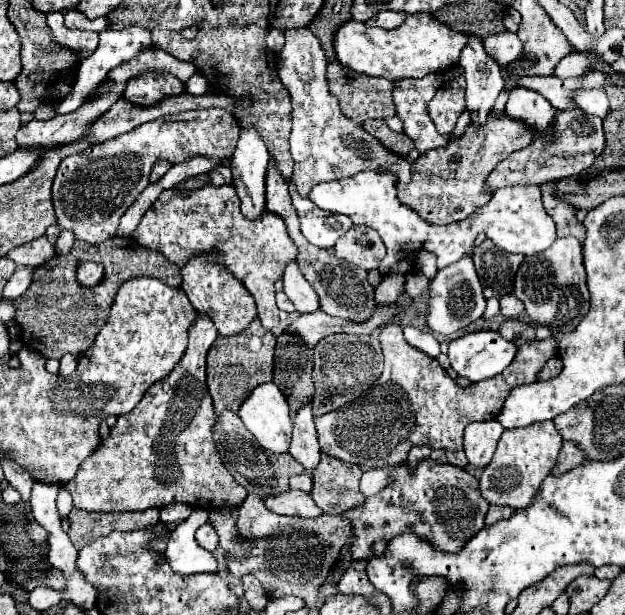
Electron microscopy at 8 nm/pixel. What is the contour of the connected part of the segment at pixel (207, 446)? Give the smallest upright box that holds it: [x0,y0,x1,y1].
[63,312,247,512]

